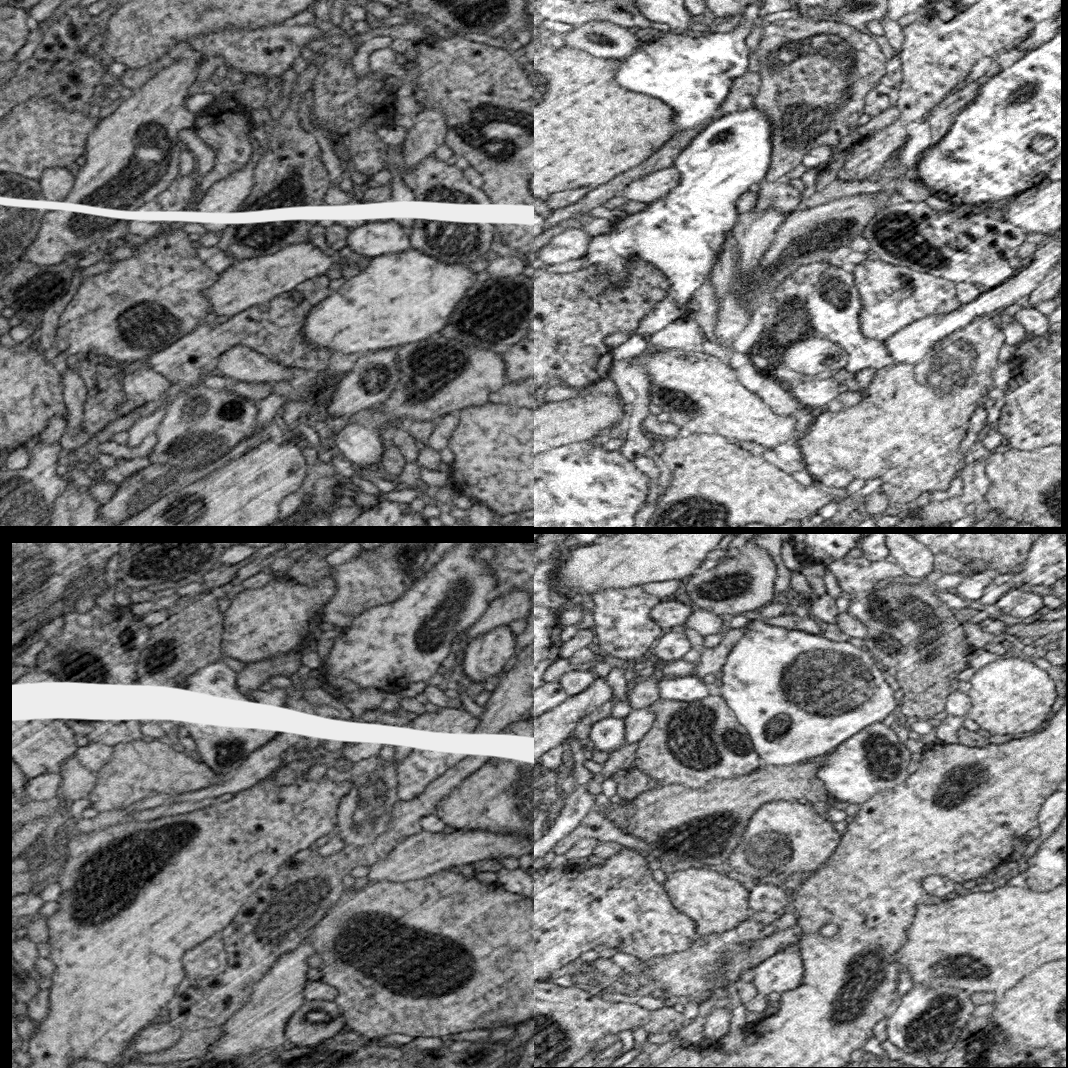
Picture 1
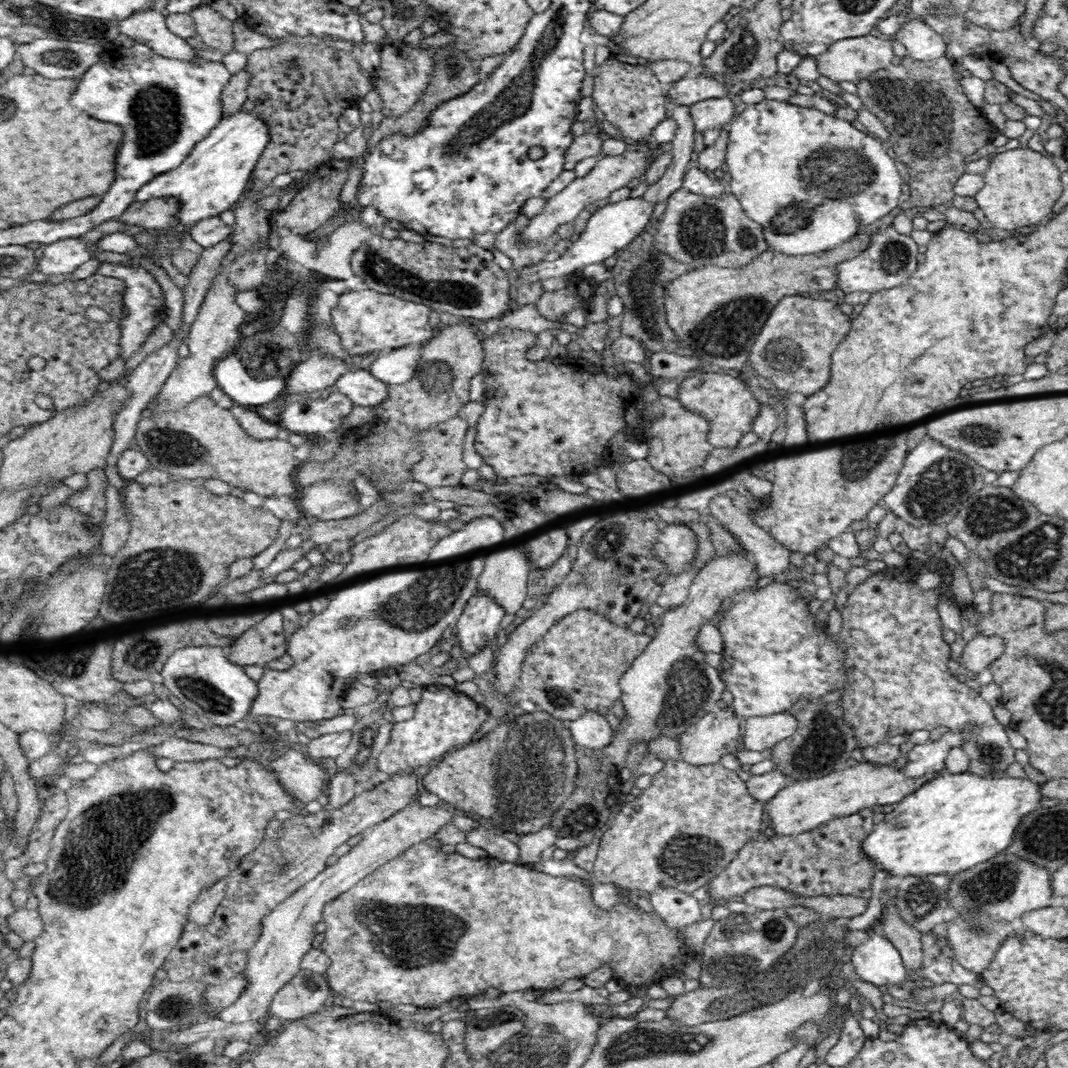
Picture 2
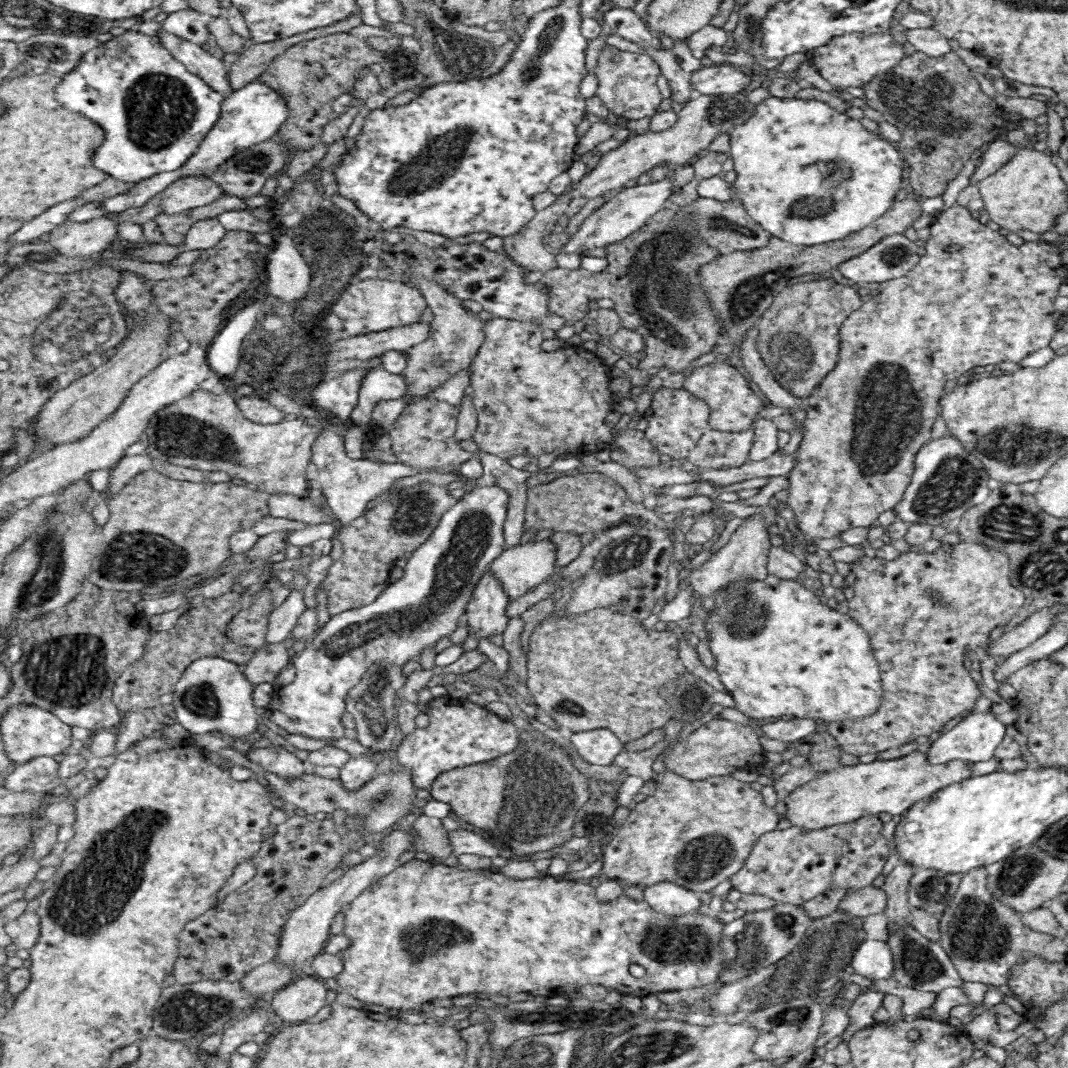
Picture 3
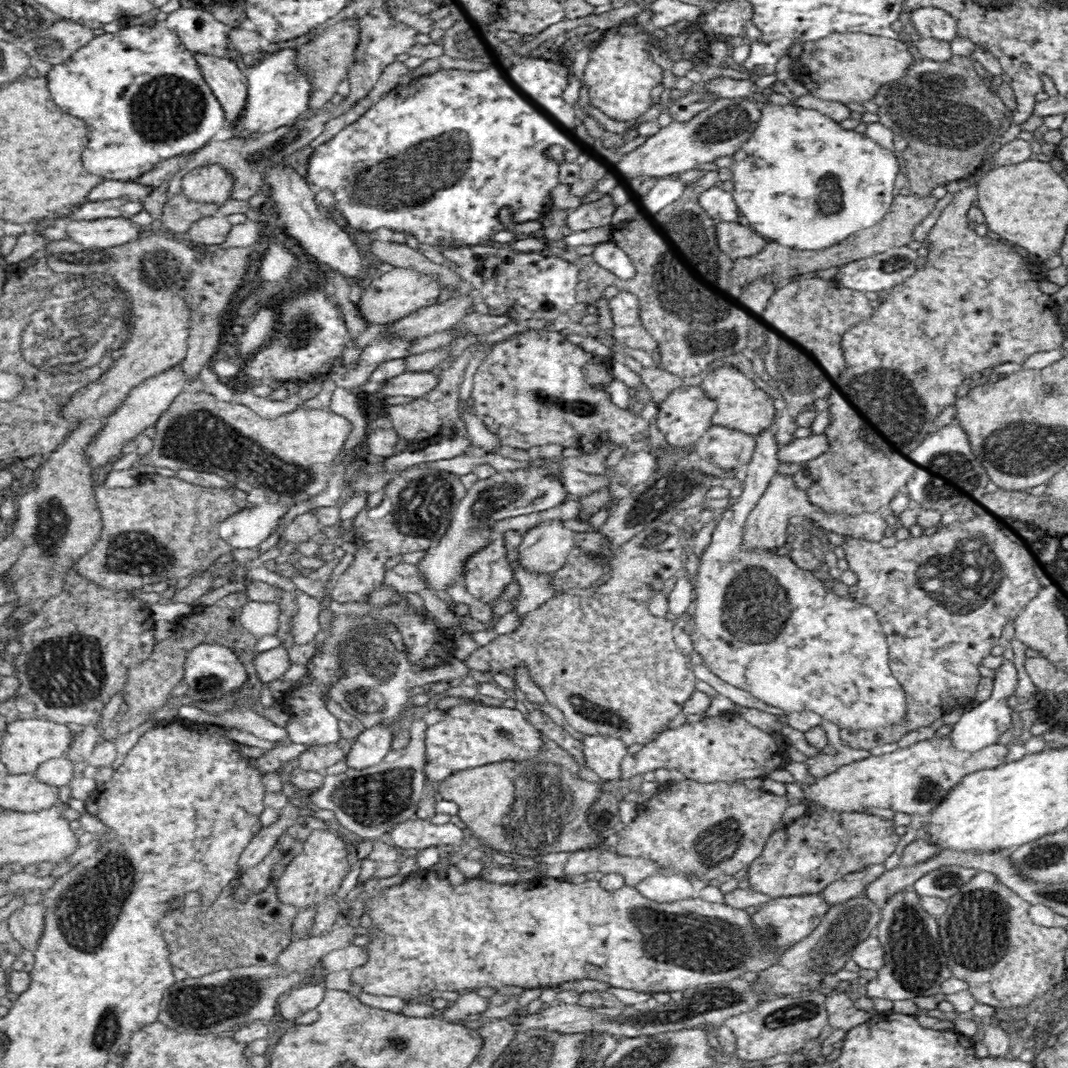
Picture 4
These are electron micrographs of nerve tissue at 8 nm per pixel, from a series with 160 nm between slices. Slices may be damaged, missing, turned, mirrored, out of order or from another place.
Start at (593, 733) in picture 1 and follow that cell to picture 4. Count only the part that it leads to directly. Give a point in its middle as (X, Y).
(666, 191)

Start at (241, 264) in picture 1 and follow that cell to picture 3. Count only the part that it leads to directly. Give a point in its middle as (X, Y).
(851, 792)

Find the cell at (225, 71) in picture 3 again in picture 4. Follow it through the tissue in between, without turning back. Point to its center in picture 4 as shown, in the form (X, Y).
(231, 84)

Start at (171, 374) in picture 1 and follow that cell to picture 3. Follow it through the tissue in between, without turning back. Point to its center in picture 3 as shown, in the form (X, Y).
(790, 867)

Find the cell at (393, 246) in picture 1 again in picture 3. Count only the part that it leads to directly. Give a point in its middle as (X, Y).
(973, 740)

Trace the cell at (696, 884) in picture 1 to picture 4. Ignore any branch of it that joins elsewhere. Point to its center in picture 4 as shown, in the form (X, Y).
(740, 406)

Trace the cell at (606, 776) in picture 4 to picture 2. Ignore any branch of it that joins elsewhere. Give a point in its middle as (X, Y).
(592, 732)

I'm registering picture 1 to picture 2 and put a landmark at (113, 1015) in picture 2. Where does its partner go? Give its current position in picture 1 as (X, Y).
(125, 1049)

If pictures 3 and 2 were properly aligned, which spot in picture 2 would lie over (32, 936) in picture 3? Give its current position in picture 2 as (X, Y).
(29, 926)

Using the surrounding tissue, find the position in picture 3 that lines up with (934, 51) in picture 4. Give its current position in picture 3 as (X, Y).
(937, 48)

